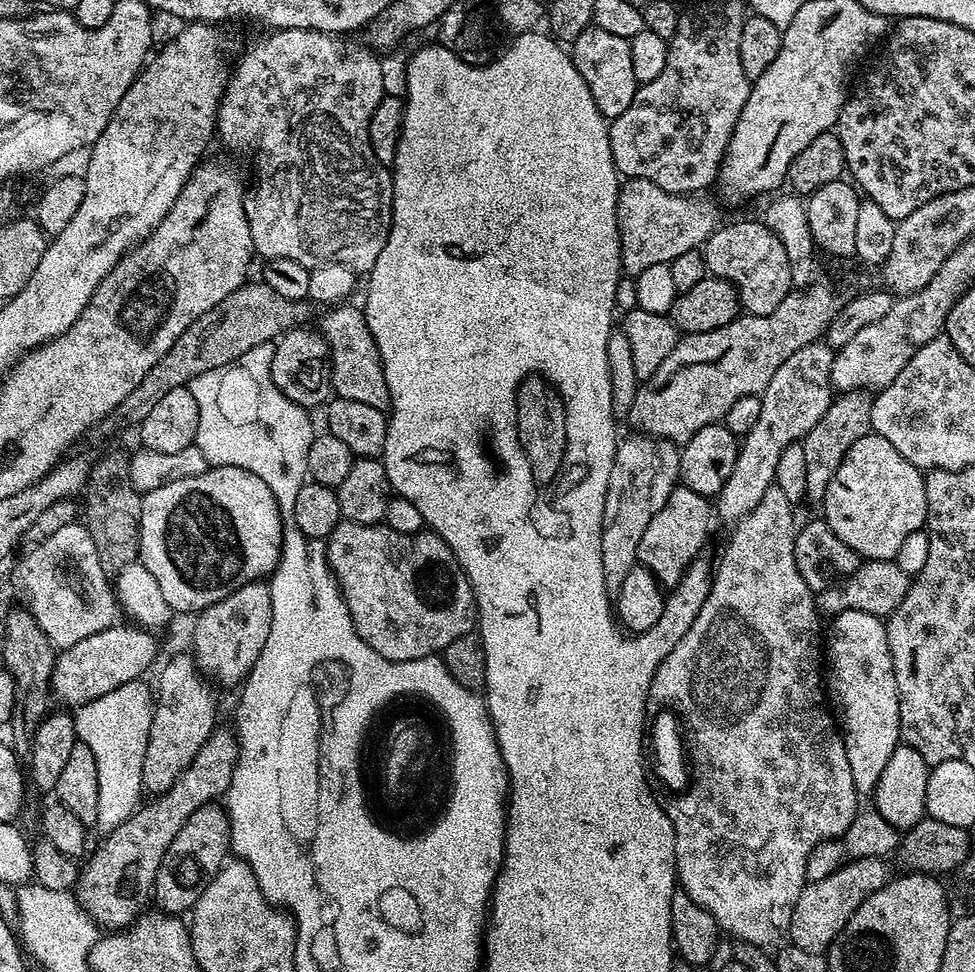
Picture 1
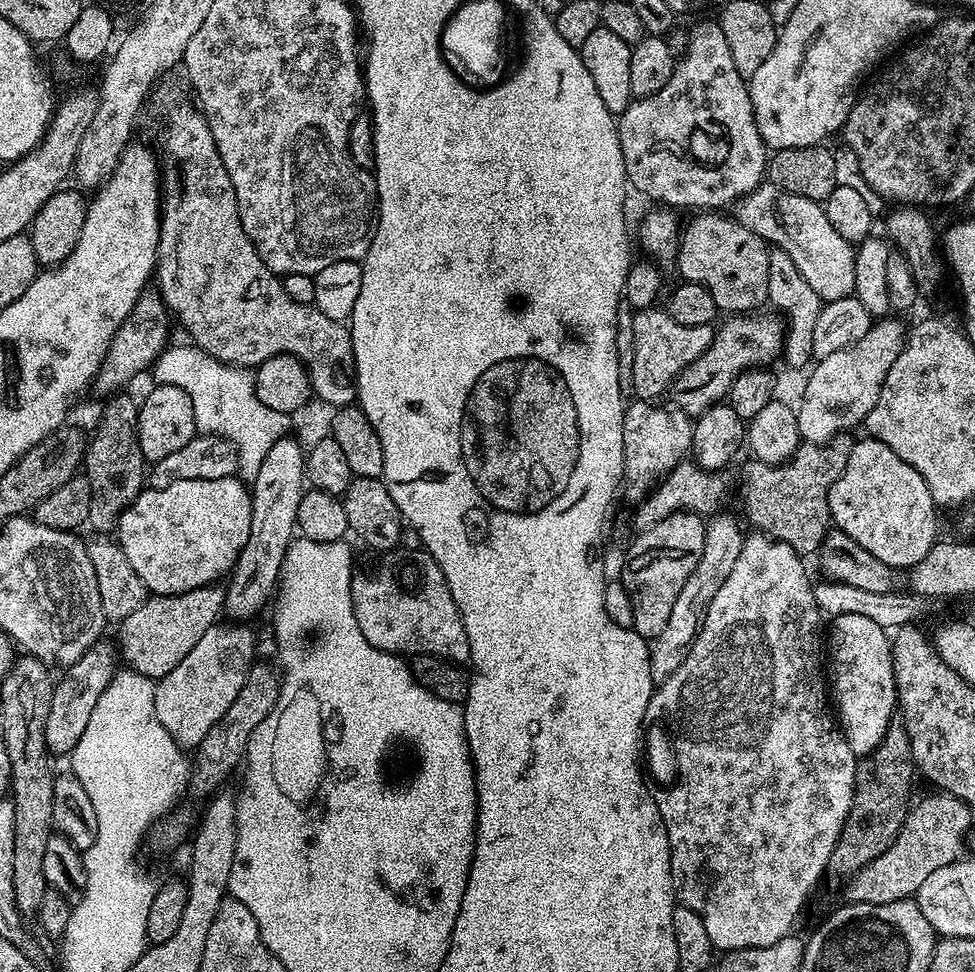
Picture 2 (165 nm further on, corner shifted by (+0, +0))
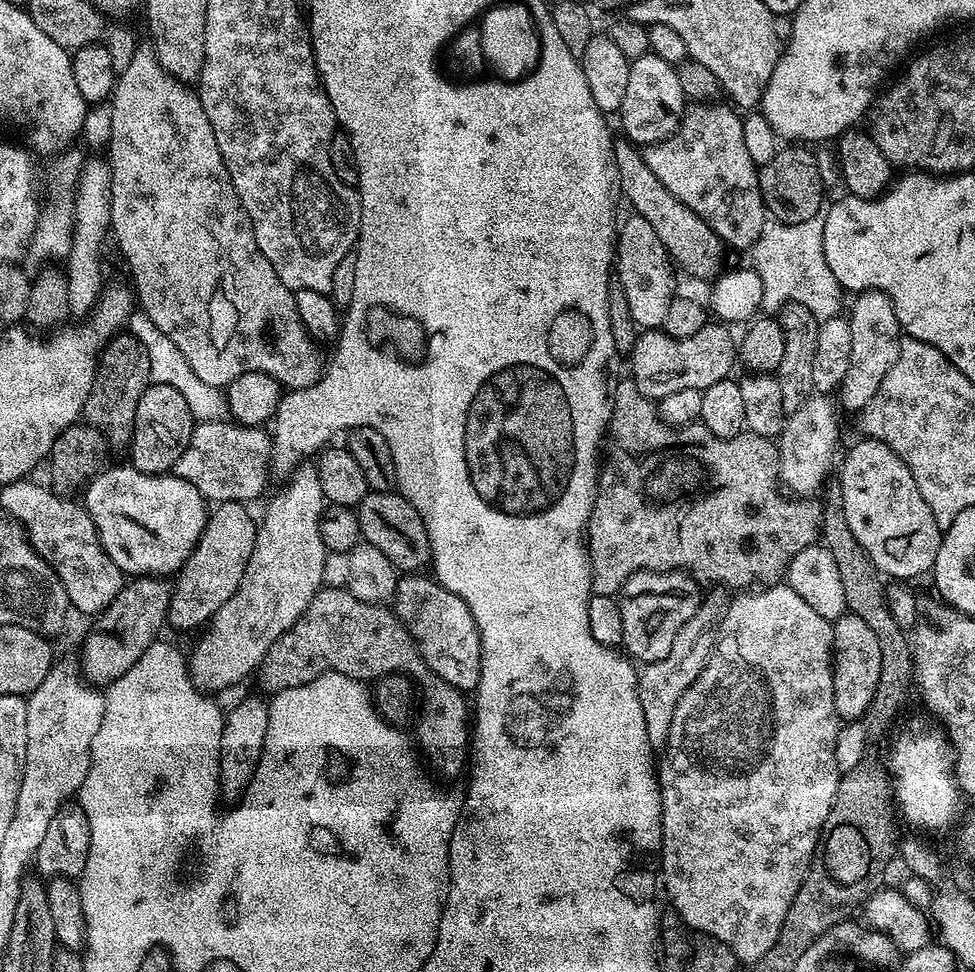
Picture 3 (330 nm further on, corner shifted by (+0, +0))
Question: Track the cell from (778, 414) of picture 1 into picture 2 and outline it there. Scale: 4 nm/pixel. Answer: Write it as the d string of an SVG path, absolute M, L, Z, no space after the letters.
M716 514L706 524L706 546L702 546L702 558L698 558L698 566L694 566L694 574L686 578L686 586L678 593L674 602L674 610L670 610L670 619L666 622L666 630L658 634L650 644L650 674L653 681L659 682L670 678L678 666L692 649L692 643L704 625L706 610L710 610L710 602L714 602L714 594L722 590L722 582L730 575L730 570L736 564L738 554L742 554L742 546L746 539L745 533L740 533L741 521L732 516Z

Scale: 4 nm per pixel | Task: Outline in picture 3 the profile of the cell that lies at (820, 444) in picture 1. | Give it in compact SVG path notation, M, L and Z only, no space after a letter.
M624 378L620 385L611 389L612 417L608 419L606 433L606 451L602 456L602 463L598 468L596 481L596 496L592 499L592 513L588 519L586 529L586 547L588 560L592 563L592 590L597 596L616 596L621 584L630 574L641 570L687 570L697 577L712 580L717 585L729 590L747 589L754 580L757 585L771 586L787 573L791 560L800 550L805 550L811 544L817 543L820 538L820 510L812 498L792 498L787 500L780 493L778 483L778 444L775 439L759 436L745 430L734 438L718 438L706 430L706 426L699 422L672 427L665 424L658 413L658 408L648 397L643 396L636 388L636 383L630 378Z

